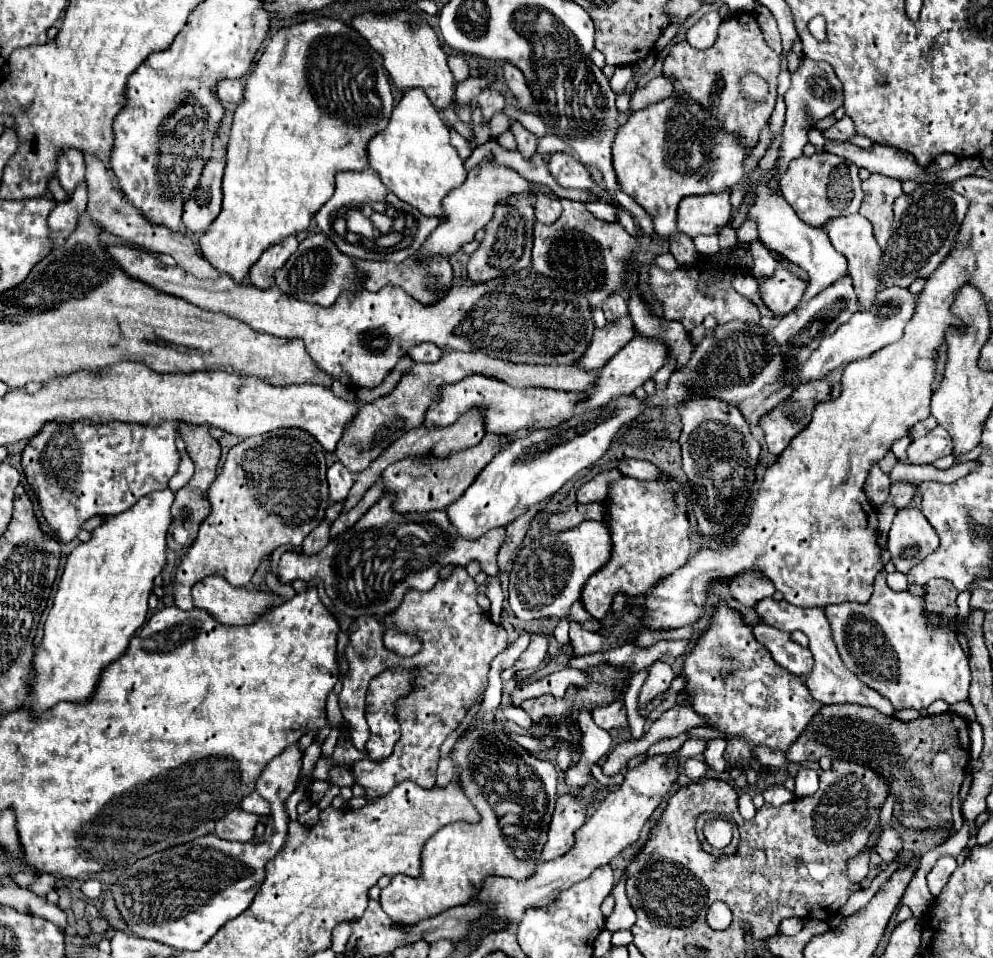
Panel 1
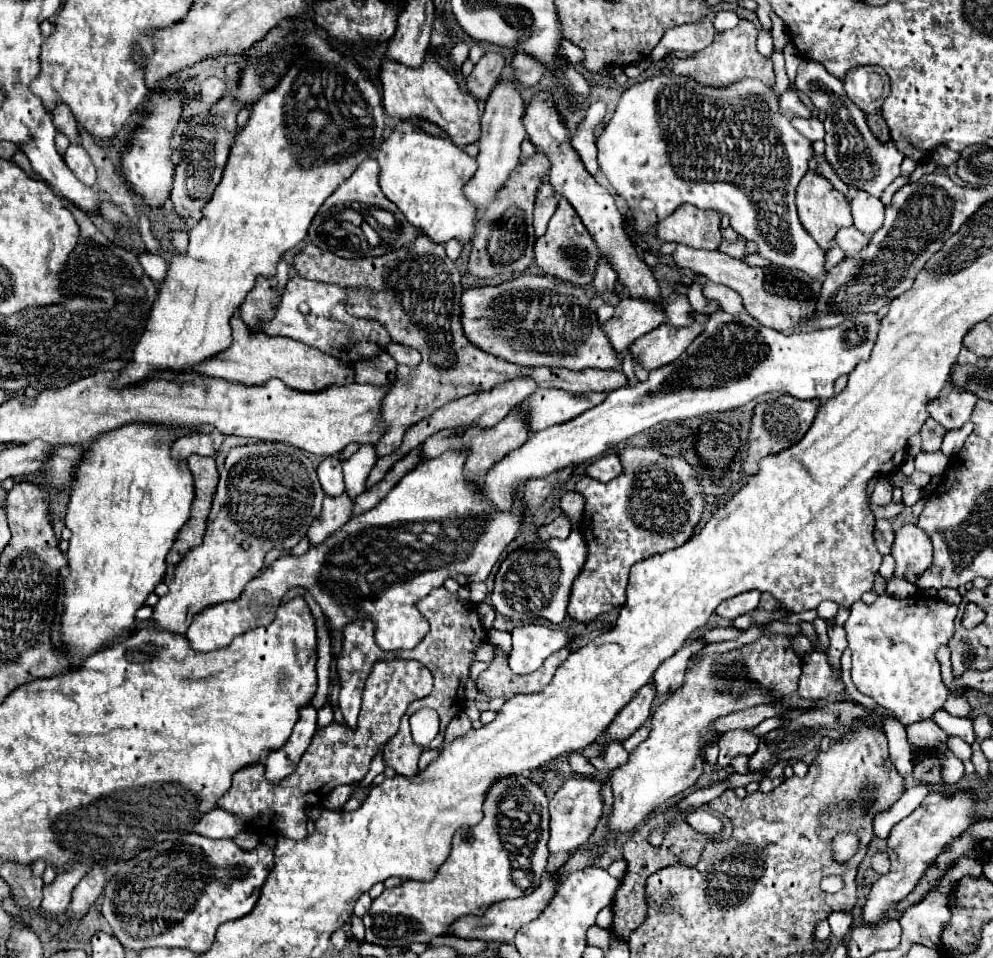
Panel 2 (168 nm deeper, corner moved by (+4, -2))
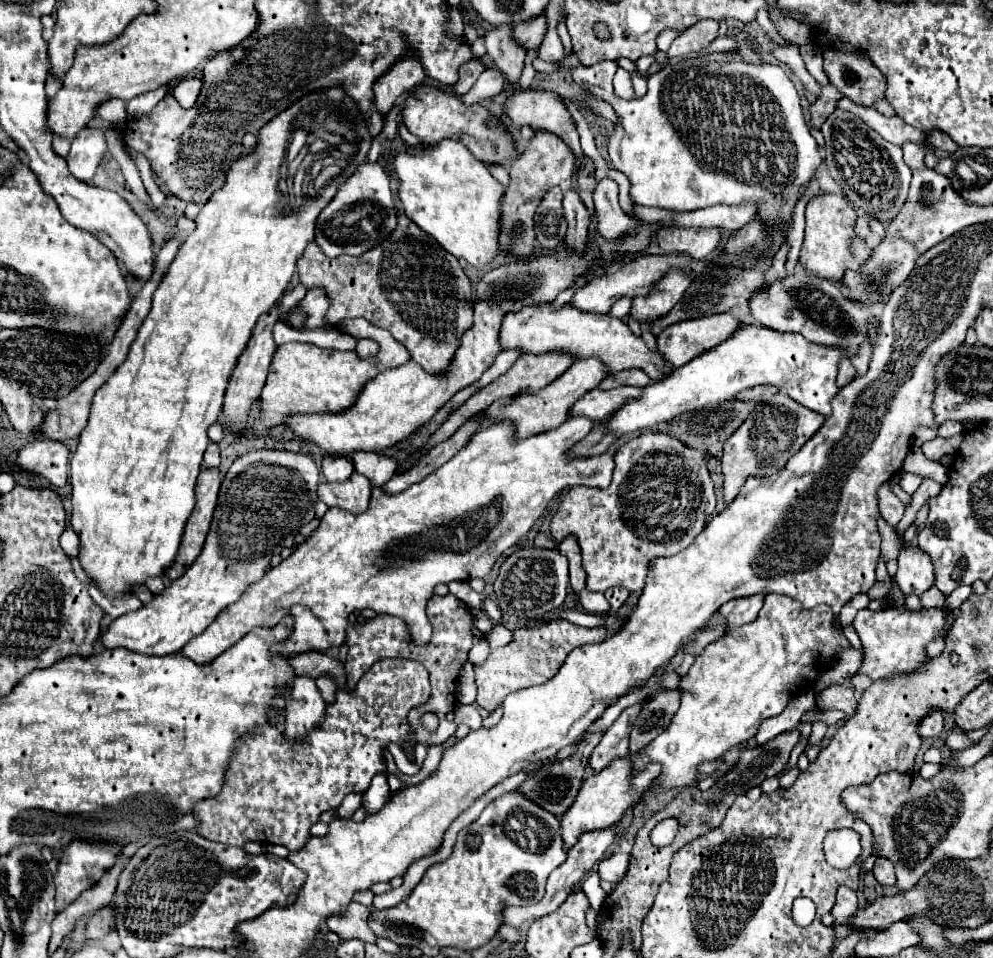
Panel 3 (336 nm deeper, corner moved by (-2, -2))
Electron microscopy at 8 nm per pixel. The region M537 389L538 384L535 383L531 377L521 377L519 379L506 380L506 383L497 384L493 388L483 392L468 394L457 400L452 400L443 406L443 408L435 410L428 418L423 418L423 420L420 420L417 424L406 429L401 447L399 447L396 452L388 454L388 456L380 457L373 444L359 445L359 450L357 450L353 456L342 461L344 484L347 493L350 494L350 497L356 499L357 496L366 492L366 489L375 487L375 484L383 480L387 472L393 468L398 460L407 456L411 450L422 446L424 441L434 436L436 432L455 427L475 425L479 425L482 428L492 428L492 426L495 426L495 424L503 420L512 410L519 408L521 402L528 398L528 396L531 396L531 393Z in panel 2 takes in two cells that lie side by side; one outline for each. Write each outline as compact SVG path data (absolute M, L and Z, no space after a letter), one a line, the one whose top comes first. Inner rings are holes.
M521 377L519 379L506 380L506 383L500 383L495 385L493 388L483 392L476 392L476 394L468 394L457 400L452 400L443 408L438 408L428 416L423 418L406 429L403 437L403 443L401 447L388 454L388 456L379 457L379 461L376 462L375 467L372 467L371 472L366 480L367 489L375 487L375 484L381 482L384 476L393 468L393 466L407 456L411 450L414 450L418 446L422 446L424 441L427 441L431 436L434 436L436 432L444 431L446 429L452 429L455 427L466 427L479 425L482 428L492 428L499 421L503 420L507 414L512 410L519 408L519 405L523 400L531 396L532 392L538 389L538 384L535 383L531 377Z
M367 444L359 445L359 450L353 456L342 461L345 489L350 497L356 499L366 492L366 480L379 457L374 445Z

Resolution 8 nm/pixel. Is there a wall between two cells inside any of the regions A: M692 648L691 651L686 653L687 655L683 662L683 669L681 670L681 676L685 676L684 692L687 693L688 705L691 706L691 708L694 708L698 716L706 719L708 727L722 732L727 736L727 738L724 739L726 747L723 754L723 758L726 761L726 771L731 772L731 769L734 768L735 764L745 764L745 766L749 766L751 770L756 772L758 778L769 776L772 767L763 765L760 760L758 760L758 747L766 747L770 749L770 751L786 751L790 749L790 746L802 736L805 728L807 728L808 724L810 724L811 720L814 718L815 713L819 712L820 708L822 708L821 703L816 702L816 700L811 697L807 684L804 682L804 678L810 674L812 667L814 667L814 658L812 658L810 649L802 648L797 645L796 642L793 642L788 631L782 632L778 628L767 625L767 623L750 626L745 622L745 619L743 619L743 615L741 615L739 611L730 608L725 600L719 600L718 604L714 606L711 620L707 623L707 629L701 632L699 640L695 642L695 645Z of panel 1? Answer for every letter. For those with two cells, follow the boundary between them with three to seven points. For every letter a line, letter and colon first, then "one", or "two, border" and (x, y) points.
A: two, border (754, 626), (751, 631), (752, 634), (768, 651), (772, 659), (780, 667), (803, 678)

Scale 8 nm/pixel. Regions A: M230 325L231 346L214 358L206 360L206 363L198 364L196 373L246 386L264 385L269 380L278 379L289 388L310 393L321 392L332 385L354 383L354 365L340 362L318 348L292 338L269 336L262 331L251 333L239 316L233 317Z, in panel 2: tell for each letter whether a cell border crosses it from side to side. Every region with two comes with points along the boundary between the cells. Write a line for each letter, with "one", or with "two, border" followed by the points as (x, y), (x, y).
A: one

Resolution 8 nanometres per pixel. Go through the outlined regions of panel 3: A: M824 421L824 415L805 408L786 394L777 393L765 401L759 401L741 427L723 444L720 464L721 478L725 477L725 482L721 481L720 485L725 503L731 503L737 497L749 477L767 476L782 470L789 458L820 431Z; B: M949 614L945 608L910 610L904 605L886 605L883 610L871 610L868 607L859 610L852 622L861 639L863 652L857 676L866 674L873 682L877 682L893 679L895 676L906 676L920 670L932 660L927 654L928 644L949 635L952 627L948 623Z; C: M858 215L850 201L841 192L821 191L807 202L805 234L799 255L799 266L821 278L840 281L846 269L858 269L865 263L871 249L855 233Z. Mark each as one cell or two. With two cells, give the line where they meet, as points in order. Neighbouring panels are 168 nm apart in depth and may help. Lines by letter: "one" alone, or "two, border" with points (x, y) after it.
A: one
B: one
C: one

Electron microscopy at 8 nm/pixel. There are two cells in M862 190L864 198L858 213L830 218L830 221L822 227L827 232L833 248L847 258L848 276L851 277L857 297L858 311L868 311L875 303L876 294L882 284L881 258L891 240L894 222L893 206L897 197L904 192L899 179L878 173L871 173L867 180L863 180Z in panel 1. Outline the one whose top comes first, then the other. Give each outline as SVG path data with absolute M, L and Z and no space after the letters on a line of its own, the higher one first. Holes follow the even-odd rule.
M871 173L862 182L864 198L858 213L871 222L875 241L881 250L887 250L894 222L893 206L902 192L902 182L883 174Z
M859 213L830 218L822 226L828 234L831 245L837 252L843 254L848 261L848 276L851 277L854 292L857 297L858 311L868 311L875 303L875 297L882 284L880 266L884 251L875 241L872 225L867 218Z

